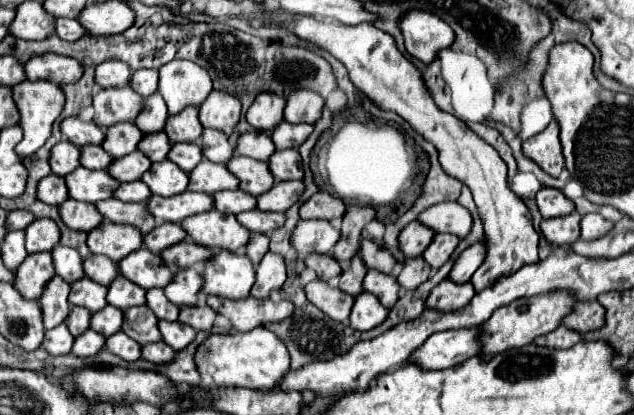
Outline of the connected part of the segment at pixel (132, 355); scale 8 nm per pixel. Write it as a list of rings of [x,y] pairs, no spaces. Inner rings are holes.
[[[116,332],[114,336],[108,336],[106,338],[106,350],[116,354],[116,356],[120,356],[126,362],[136,362],[142,356],[140,354],[142,346],[136,344],[136,340],[128,338],[124,332]]]

